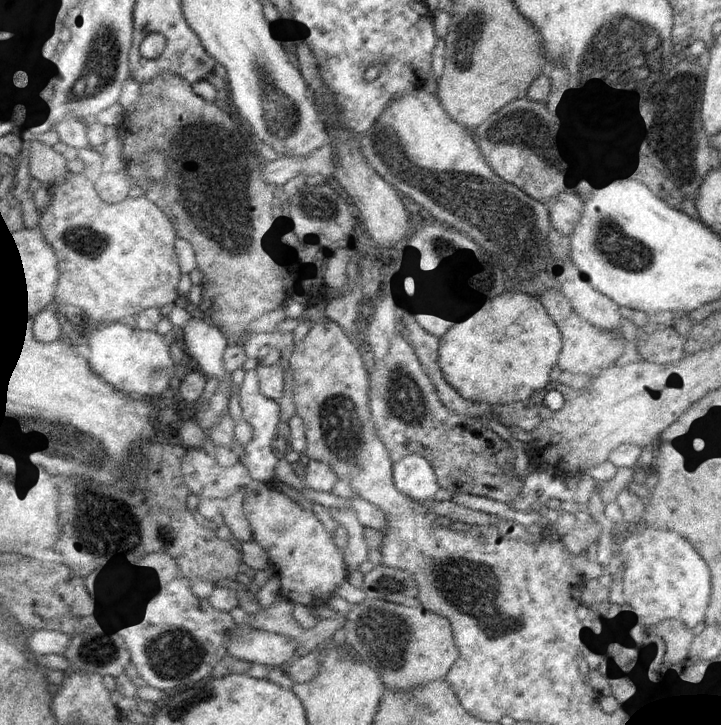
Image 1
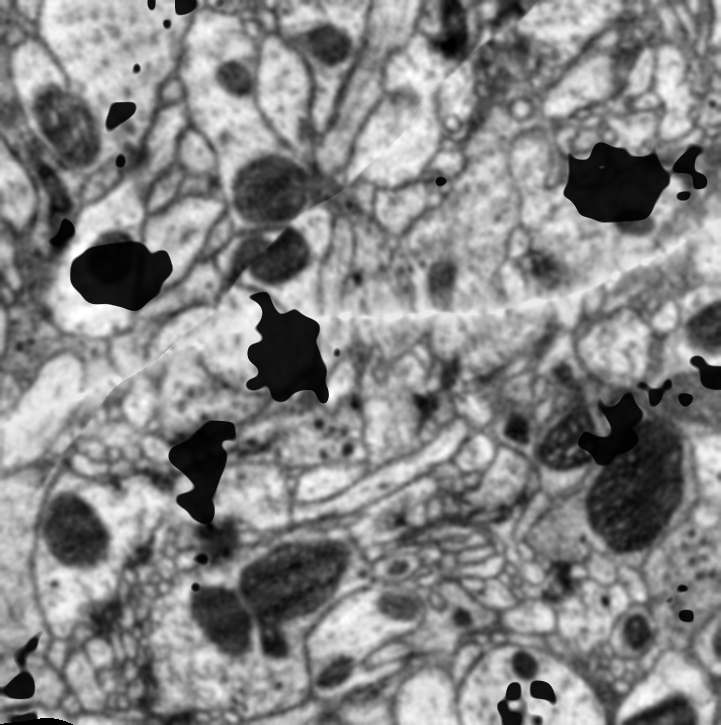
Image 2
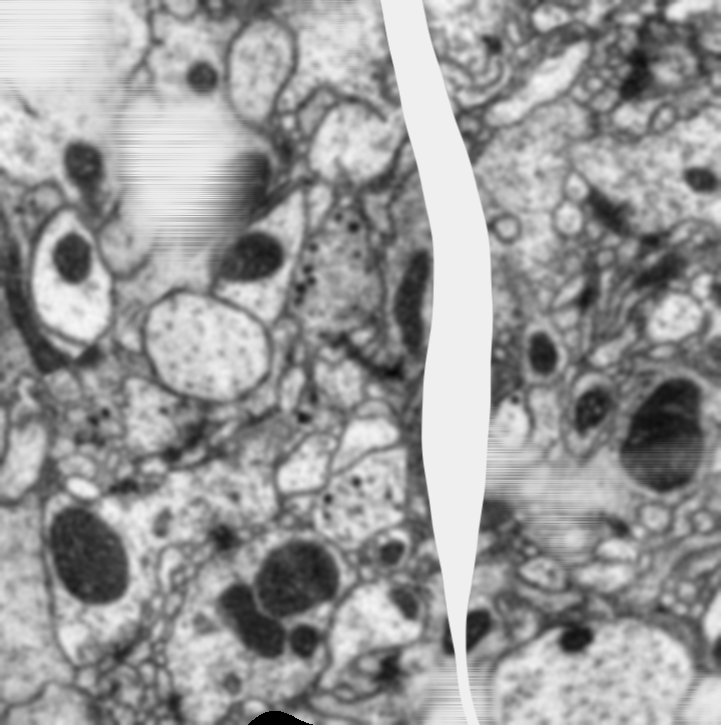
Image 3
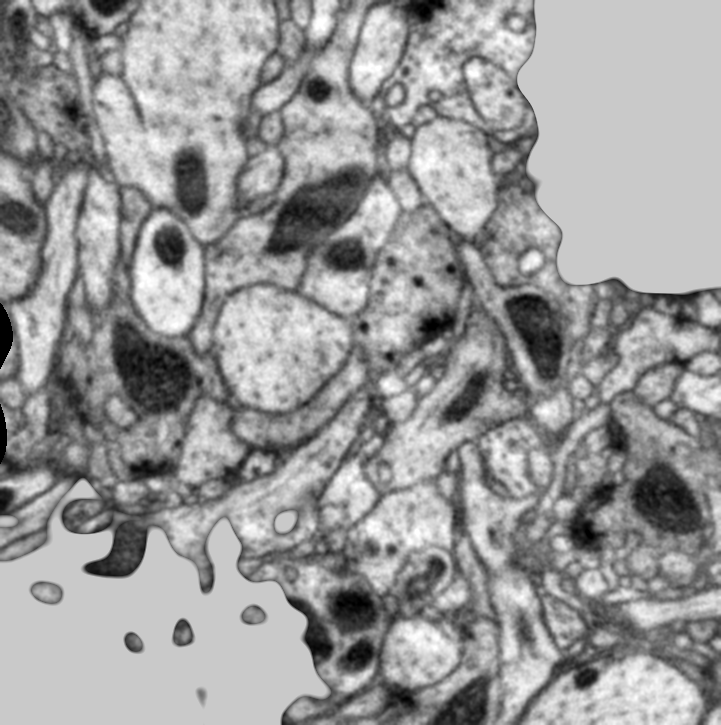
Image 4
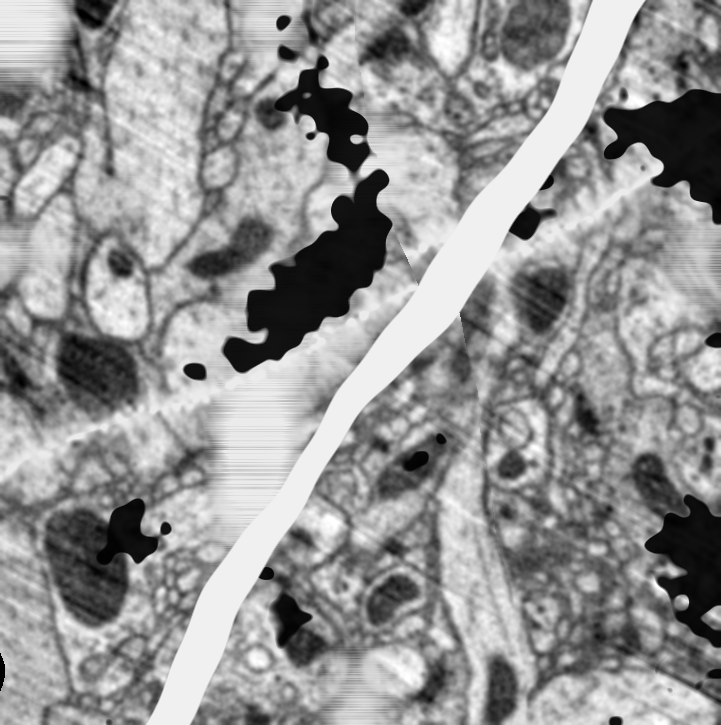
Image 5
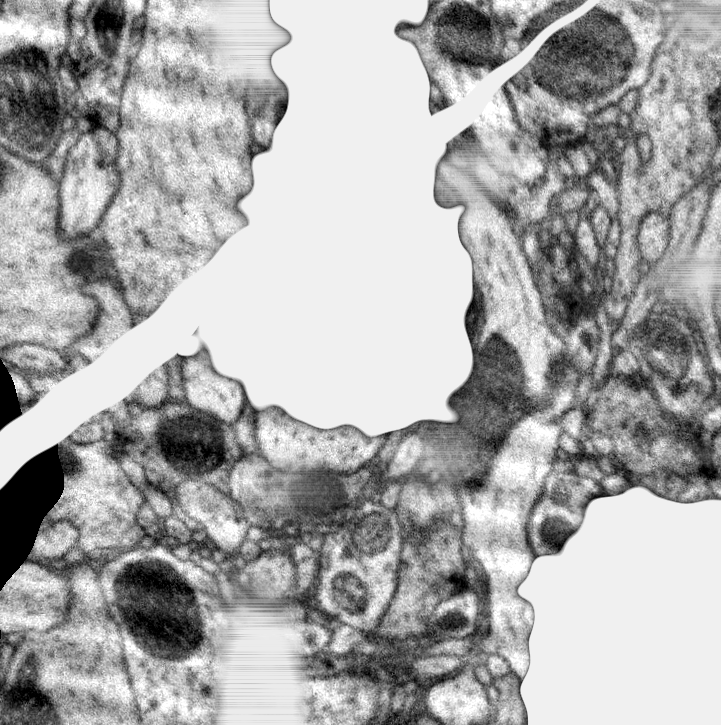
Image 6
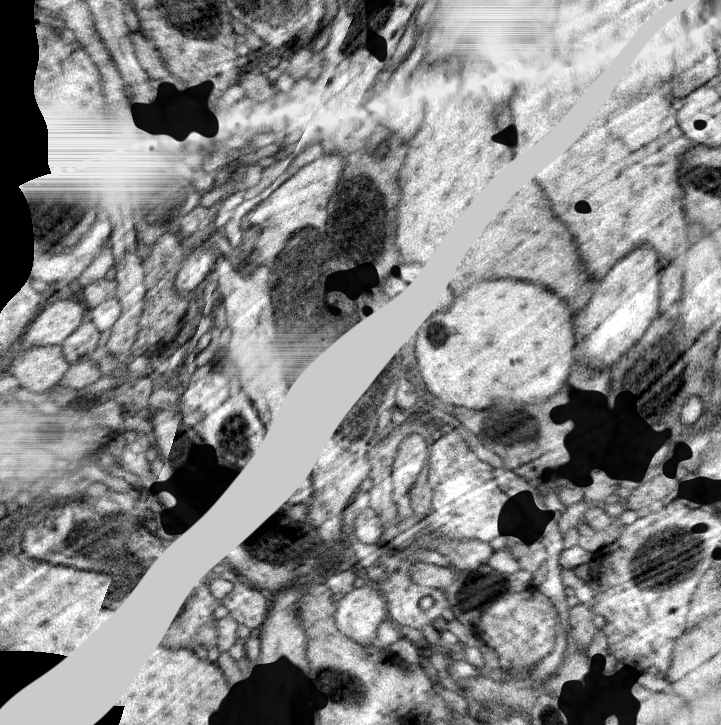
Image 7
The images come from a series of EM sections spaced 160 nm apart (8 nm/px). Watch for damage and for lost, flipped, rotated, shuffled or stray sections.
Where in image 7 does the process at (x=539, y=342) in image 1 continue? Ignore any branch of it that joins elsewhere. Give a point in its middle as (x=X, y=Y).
(x=500, y=343)

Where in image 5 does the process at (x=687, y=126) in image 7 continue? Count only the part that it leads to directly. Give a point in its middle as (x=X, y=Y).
(x=42, y=181)

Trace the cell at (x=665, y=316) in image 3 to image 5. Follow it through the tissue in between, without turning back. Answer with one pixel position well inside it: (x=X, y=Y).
(x=708, y=370)

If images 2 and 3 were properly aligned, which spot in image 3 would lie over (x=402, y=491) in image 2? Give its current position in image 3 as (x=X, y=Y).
(x=372, y=471)

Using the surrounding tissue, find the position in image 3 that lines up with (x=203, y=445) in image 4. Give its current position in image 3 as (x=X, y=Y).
(x=141, y=423)

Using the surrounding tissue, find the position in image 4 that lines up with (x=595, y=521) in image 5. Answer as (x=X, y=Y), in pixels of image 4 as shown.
(x=616, y=530)

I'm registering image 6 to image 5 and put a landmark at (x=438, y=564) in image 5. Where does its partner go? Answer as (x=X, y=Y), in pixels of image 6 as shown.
(x=489, y=592)

